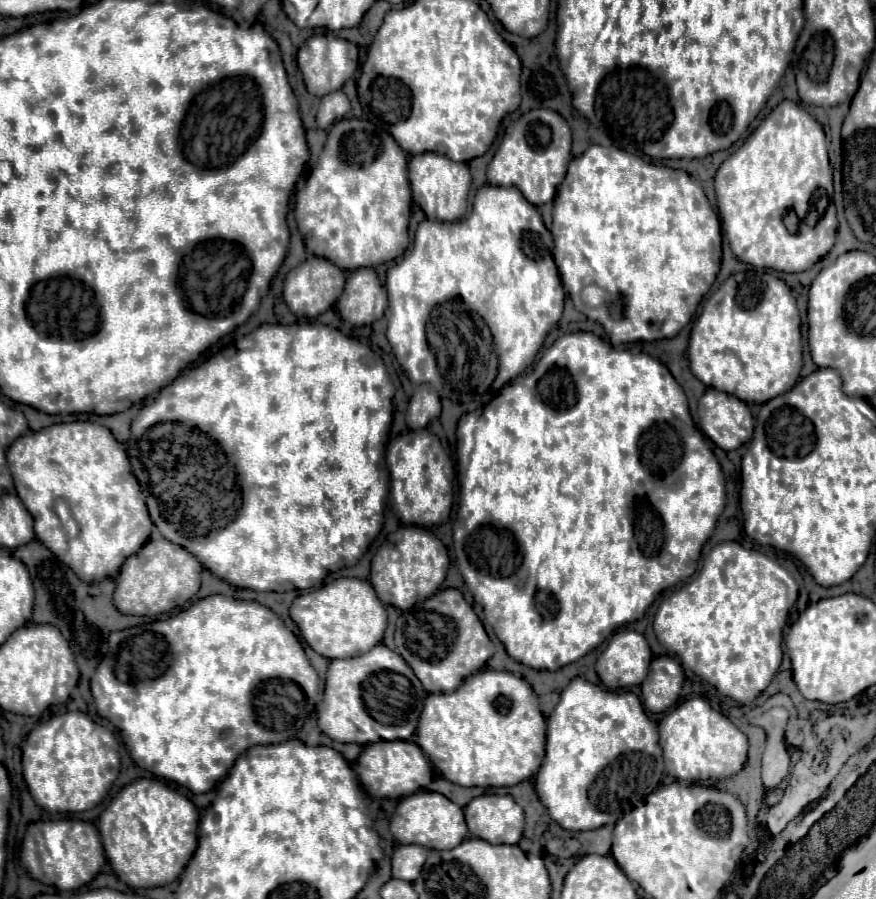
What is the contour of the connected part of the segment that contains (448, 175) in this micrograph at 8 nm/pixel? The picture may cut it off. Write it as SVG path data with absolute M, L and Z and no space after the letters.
M419 154L409 160L409 182L413 190L413 202L427 214L429 220L453 222L467 210L467 196L471 186L471 174L467 164L451 162L441 154Z

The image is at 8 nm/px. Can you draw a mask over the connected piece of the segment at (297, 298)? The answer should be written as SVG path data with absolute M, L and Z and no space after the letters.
M311 256L285 276L283 300L291 312L311 318L329 310L343 292L343 286L345 286L345 272L341 268L337 268L333 262L327 262L325 258Z

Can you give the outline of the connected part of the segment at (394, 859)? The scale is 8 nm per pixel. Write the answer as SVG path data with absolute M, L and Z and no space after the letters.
M397 846L393 856L391 856L391 868L393 868L393 878L401 878L407 882L415 882L419 876L425 860L427 860L429 850L423 846Z

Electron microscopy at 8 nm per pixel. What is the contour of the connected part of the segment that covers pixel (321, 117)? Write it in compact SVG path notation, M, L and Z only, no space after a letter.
M341 90L323 96L321 104L319 104L319 110L317 110L317 126L323 128L323 130L331 128L335 122L345 118L349 108L351 108L349 100Z

